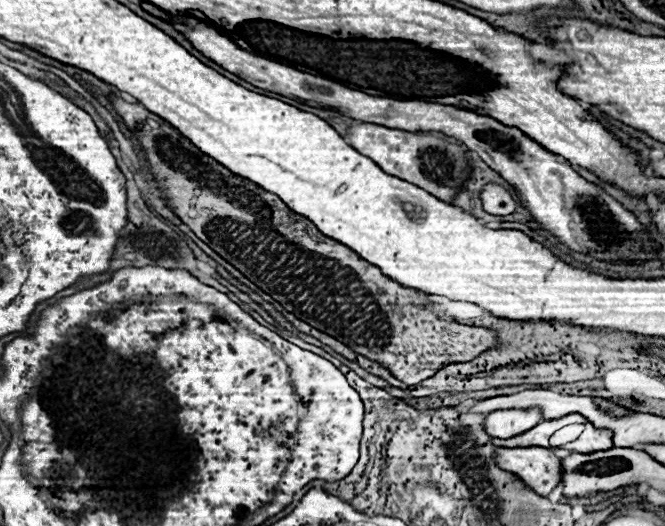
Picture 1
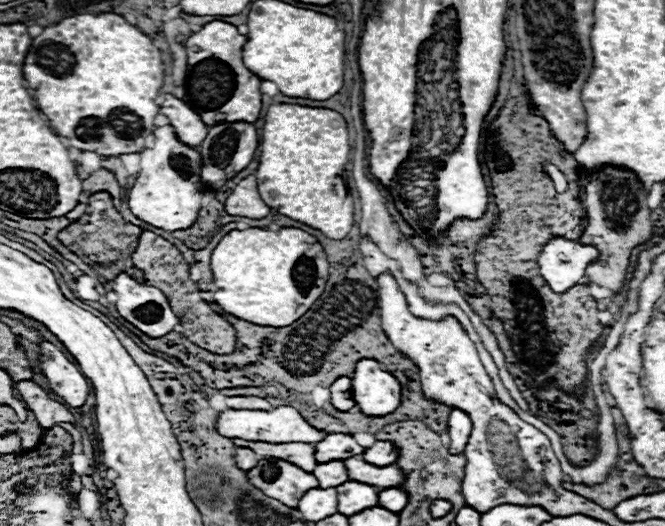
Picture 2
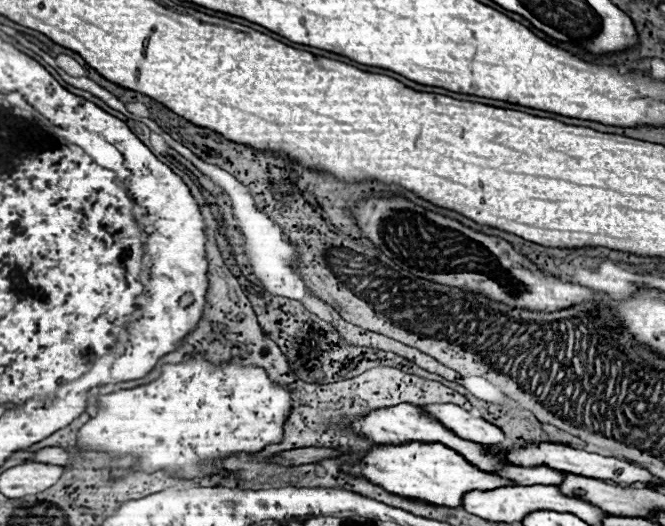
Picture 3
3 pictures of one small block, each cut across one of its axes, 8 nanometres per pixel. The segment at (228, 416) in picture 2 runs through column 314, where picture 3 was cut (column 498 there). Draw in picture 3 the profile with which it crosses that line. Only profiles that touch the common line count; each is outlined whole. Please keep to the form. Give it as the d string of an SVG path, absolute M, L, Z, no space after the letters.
M426 404L422 410L464 440L474 440L478 444L500 444L506 440L500 428L482 418L472 418L468 410L456 404Z

